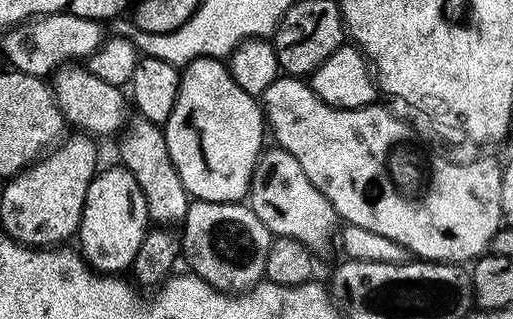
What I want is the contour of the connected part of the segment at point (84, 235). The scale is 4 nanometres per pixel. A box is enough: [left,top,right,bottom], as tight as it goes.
[79,166,150,274]

